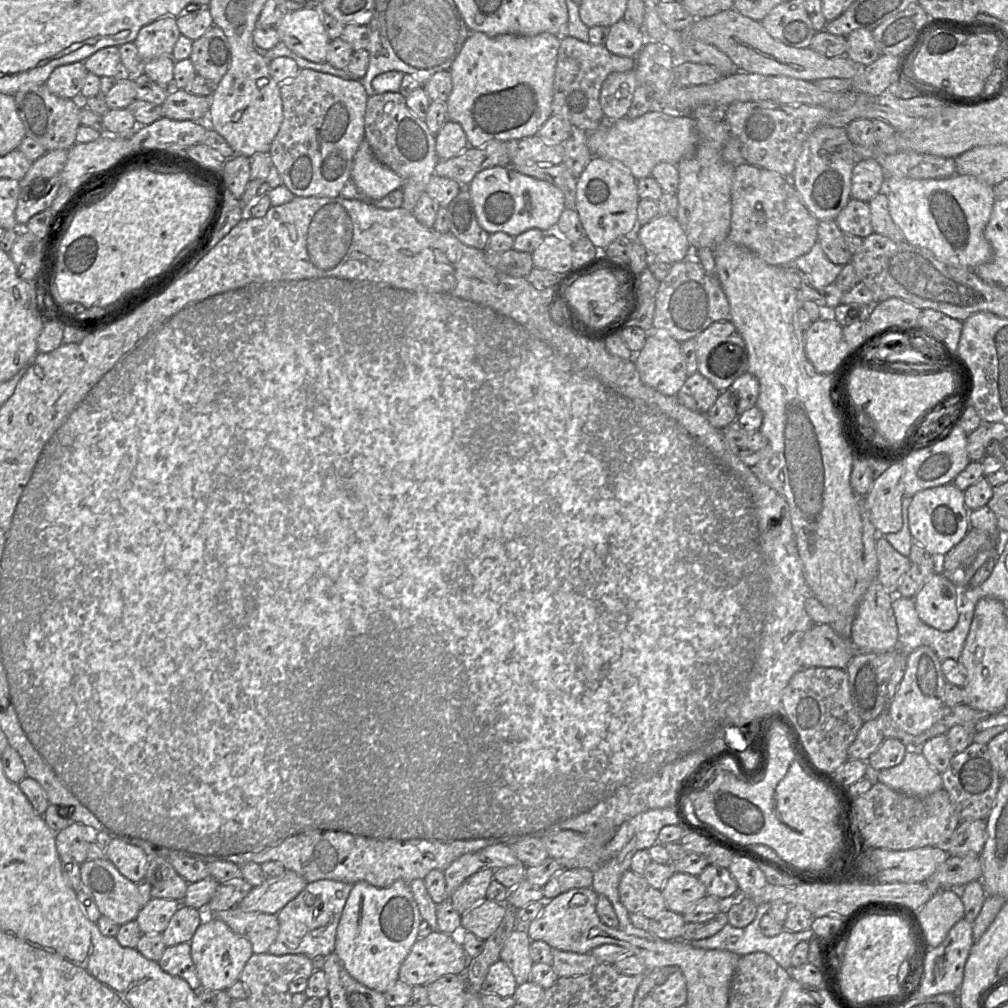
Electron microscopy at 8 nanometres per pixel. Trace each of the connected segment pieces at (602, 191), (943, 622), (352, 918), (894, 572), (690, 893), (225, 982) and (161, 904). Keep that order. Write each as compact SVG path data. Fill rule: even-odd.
M592 157L576 178L577 211L587 236L598 250L605 250L615 239L633 235L637 226L637 207L640 200L637 180L617 161Z
M934 572L913 598L920 620L939 631L952 630L959 616L957 591L941 572Z
M399 880L389 887L376 888L358 882L352 887L338 923L334 952L355 980L385 993L398 980L401 964L418 939L422 920L408 883Z
M878 535L875 544L878 560L878 573L876 579L882 584L887 592L896 594L899 581L909 570L911 562L908 557L896 551L884 535Z
M675 872L663 885L661 894L666 909L684 914L697 901L705 897L705 886L697 876Z
M205 913L189 943L201 989L205 990L226 990L232 986L239 980L246 962L254 953L247 938L231 930L222 920Z
M152 898L140 909L135 921L142 934L162 934L181 905L181 901L173 899Z

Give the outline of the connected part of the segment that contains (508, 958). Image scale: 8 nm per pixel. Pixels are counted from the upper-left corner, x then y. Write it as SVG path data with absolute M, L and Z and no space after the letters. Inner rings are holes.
M514 929L500 952L500 959L512 971L517 985L531 981L531 969L534 961L530 955L530 942L525 930Z

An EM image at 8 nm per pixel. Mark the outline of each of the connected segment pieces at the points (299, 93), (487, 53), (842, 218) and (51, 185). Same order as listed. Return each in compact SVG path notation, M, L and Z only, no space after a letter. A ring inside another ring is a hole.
M300 69L293 79L280 85L283 121L270 147L270 157L281 182L295 196L338 197L351 179L353 159L365 138L365 111L368 95L361 81L343 79L313 69Z
M471 32L469 37L463 44L461 51L453 61L450 69L452 79L452 91L445 102L447 120L457 122L463 128L467 140L468 147L479 148L484 146L490 141L516 141L526 137L538 135L539 129L544 123L553 115L552 102L554 94L554 77L556 71L556 64L558 59L558 50L561 45L561 36L557 36L551 33L541 33L536 36L519 36L512 34L504 34L496 37L490 37L481 32Z
M850 198L835 222L843 234L865 238L873 233L869 203L857 199Z
M59 176L38 178L30 186L21 189L15 218L19 226L25 226L30 218L50 209L62 182Z

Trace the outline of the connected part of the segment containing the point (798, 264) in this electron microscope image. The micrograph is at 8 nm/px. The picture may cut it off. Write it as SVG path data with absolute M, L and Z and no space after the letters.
M816 242L808 253L798 257L792 264L819 289L824 289L835 282L843 267L832 263L827 258L819 242Z

